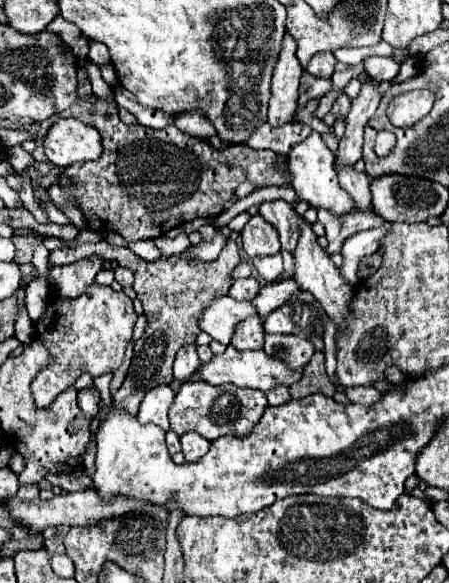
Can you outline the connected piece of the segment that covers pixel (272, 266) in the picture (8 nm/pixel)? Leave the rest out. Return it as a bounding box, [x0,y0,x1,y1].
[252,255,282,283]

